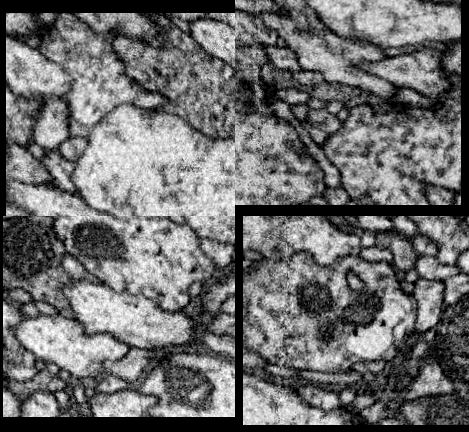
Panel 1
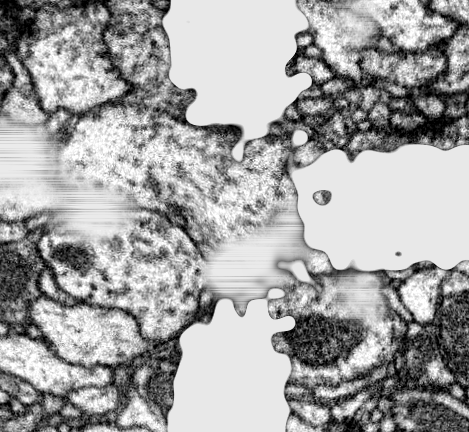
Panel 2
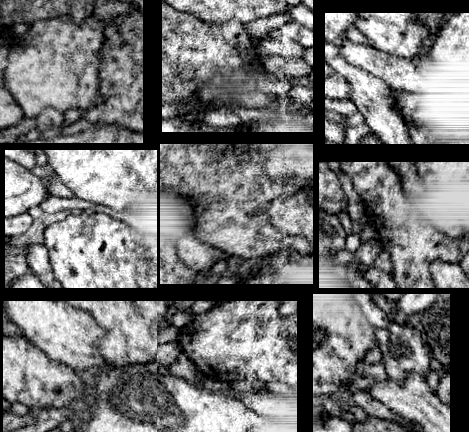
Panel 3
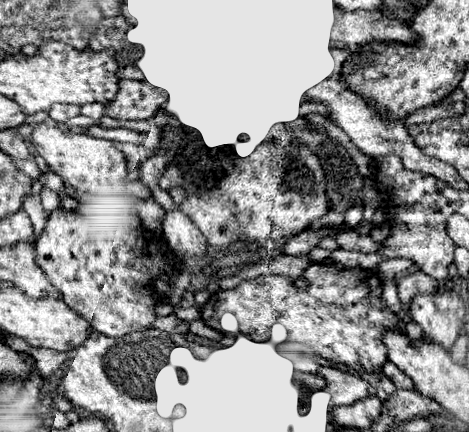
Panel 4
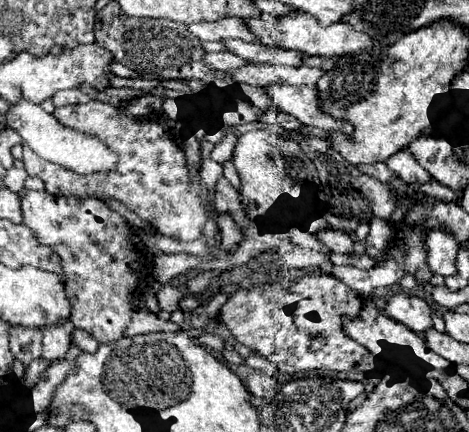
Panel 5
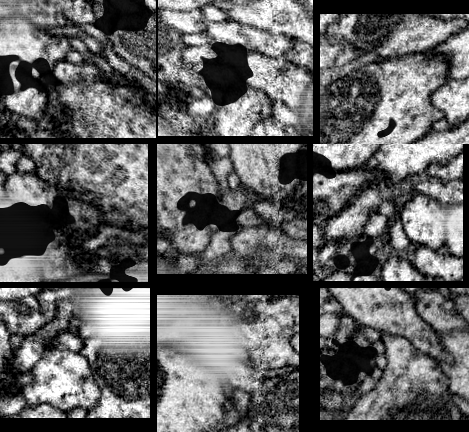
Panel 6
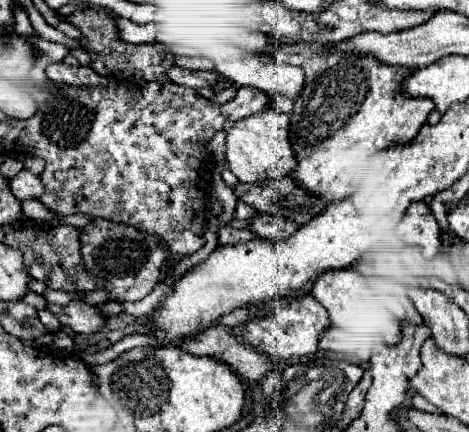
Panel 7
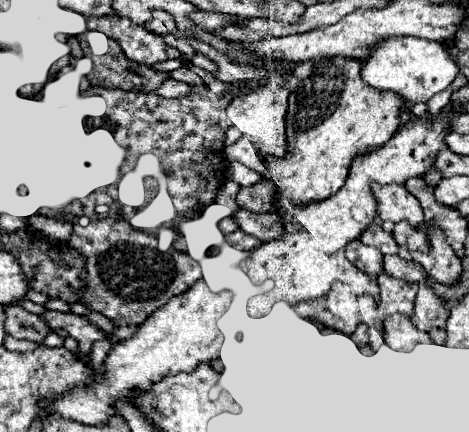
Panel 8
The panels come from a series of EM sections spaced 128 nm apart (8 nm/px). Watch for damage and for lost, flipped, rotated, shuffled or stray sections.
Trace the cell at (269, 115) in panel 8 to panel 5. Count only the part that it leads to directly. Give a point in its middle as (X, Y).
(278, 177)

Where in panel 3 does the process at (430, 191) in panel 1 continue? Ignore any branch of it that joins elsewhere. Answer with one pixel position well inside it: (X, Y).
(372, 97)

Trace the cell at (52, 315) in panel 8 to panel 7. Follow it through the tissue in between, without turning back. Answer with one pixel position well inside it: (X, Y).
(79, 316)

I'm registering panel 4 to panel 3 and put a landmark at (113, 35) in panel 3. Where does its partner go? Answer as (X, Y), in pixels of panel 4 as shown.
(121, 50)

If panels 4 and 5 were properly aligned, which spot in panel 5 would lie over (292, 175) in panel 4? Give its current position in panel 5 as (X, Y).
(293, 182)

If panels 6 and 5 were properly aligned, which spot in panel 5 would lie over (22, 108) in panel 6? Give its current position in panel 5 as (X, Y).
(20, 126)

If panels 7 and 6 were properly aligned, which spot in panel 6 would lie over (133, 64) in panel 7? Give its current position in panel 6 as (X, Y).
(128, 55)

